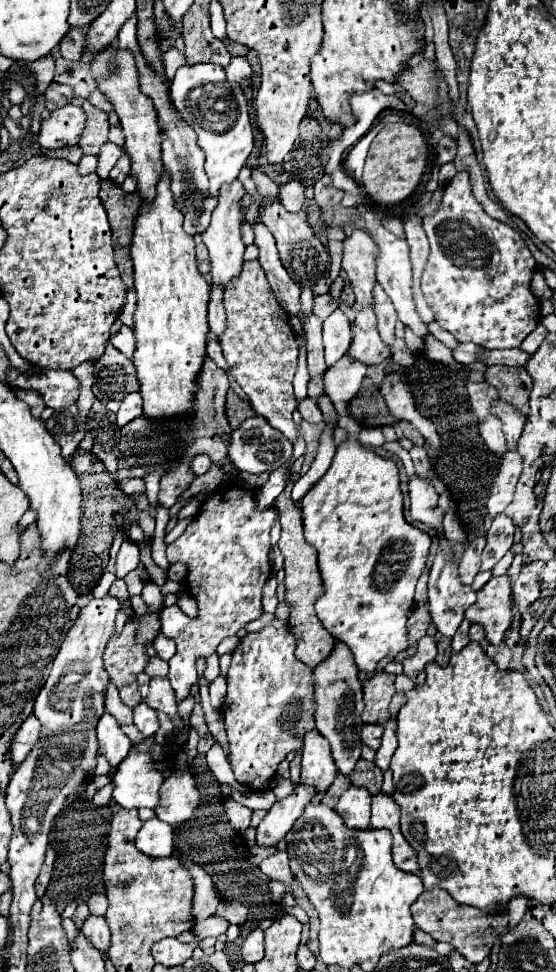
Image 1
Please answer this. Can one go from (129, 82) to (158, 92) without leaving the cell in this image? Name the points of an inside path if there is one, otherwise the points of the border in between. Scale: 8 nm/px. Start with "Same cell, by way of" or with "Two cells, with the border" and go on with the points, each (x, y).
Two cells, with the border (115, 46), (117, 50), (130, 50), (133, 53), (140, 87), (143, 94), (148, 96), (150, 101), (153, 101), (162, 132)

